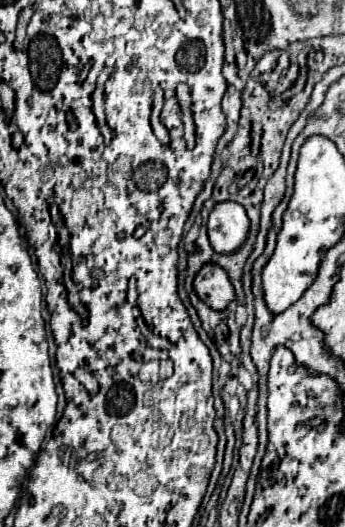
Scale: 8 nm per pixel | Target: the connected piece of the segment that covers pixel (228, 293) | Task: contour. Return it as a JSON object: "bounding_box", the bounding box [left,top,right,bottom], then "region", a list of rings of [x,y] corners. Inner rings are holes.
{"bounding_box":[195,265,235,311],"region":[[[205,265],[197,273],[195,291],[215,311],[225,311],[235,301],[235,289],[219,265]]]}

